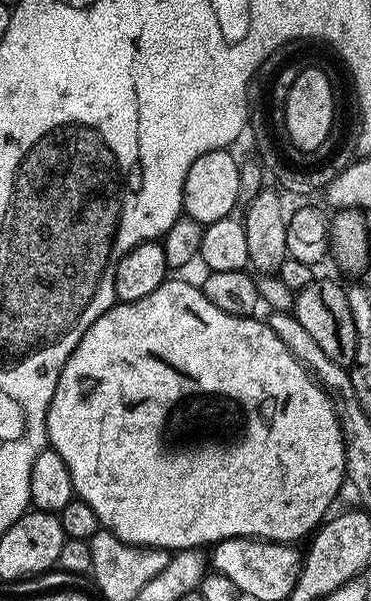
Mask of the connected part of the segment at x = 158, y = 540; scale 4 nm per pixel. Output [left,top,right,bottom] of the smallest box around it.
[47,280,346,552]

